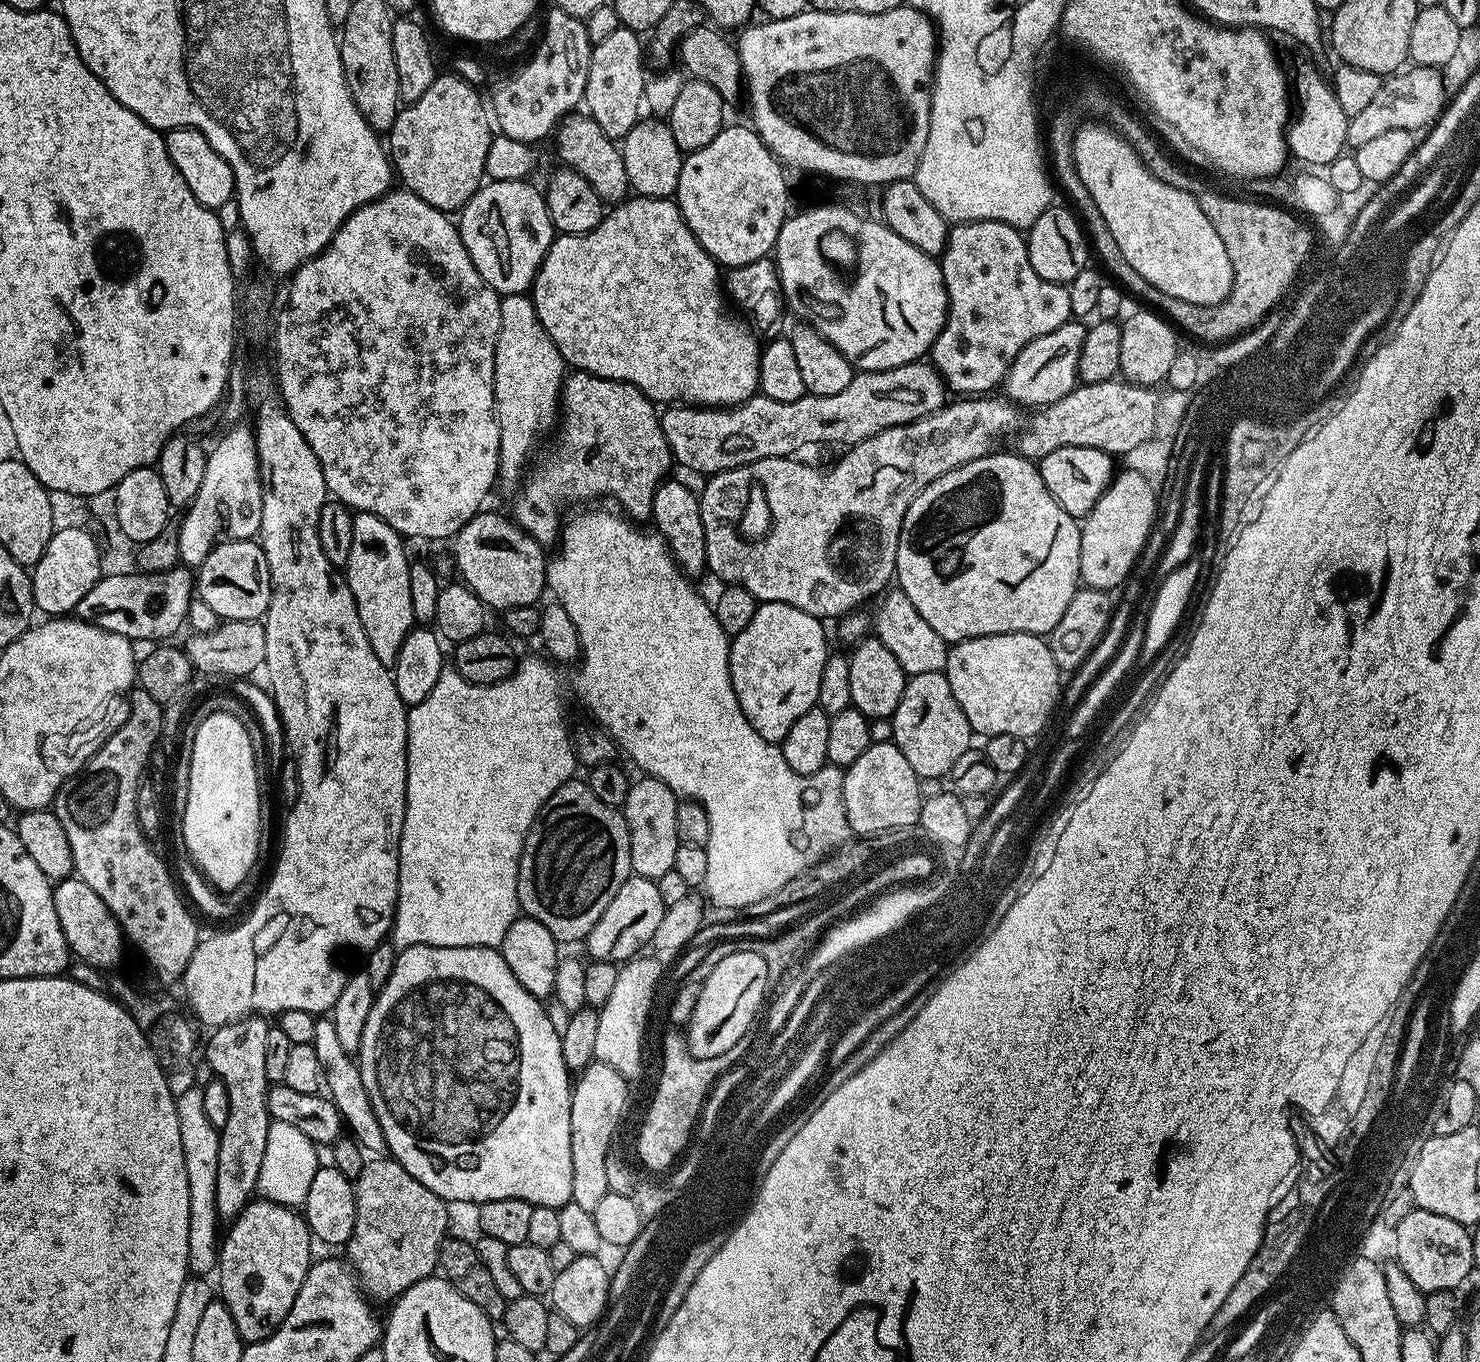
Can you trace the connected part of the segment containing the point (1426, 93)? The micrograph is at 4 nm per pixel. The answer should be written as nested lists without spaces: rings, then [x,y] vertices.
[[[1409,67],[1397,71],[1383,81],[1374,97],[1357,116],[1348,121],[1348,144],[1359,146],[1370,142],[1370,138],[1378,138],[1378,134],[1386,134],[1386,130],[1406,128],[1424,130],[1435,121],[1446,107],[1446,91],[1443,86],[1441,69]]]

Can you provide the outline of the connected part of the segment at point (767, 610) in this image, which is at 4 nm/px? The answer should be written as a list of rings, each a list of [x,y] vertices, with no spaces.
[[[765,600],[757,603],[750,626],[731,637],[728,653],[734,694],[742,706],[742,714],[746,714],[746,722],[750,722],[750,726],[754,726],[754,730],[758,730],[766,742],[780,744],[786,734],[790,734],[790,726],[794,726],[794,722],[798,722],[806,710],[817,707],[818,682],[822,682],[822,666],[830,655],[824,628],[821,621],[806,614],[806,610],[798,610],[798,606]]]

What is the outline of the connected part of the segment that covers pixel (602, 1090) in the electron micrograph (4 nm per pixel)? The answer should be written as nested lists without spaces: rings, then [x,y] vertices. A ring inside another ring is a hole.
[[[599,1062],[589,1064],[574,1080],[570,1106],[570,1150],[574,1162],[572,1200],[591,1212],[610,1191],[608,1151],[612,1148],[616,1127],[624,1116],[624,1107],[628,1104],[628,1088],[629,1081],[625,1080],[622,1074],[618,1074],[614,1066],[606,1066]]]

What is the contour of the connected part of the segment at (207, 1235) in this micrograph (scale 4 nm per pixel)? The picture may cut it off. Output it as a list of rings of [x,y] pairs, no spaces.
[[[193,1086],[176,1097],[178,1134],[182,1134],[182,1154],[186,1162],[186,1182],[190,1186],[190,1242],[188,1266],[193,1273],[208,1274],[218,1264],[218,1232],[216,1224],[221,1221],[214,1202],[214,1185],[218,1183],[218,1150],[220,1130],[210,1126],[206,1110],[202,1110],[203,1087]]]

